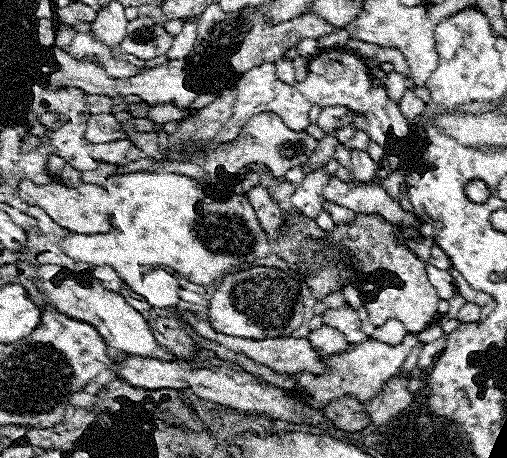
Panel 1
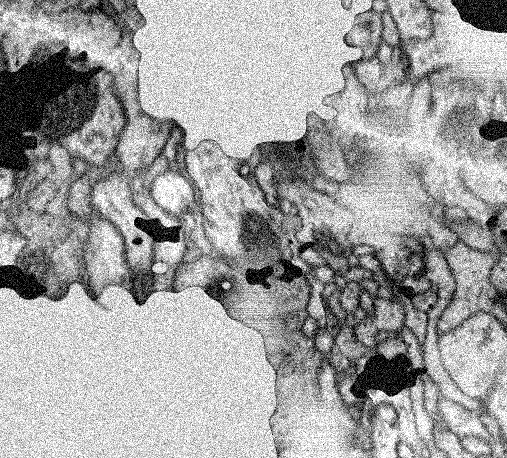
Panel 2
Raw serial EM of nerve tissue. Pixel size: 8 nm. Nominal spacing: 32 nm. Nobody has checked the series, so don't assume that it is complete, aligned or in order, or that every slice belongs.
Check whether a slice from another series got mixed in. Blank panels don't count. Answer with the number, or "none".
none

